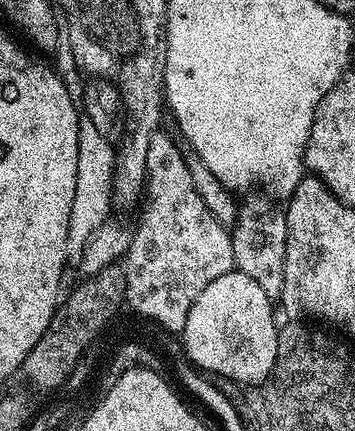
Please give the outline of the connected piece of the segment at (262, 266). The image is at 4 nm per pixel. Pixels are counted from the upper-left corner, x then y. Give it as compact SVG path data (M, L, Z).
M252 191L248 195L245 201L239 202L236 222L230 227L232 264L239 272L250 275L250 279L254 279L254 283L258 283L258 287L262 287L268 297L276 299L279 298L284 282L288 215L281 206L279 209L271 201L273 198L267 192Z

